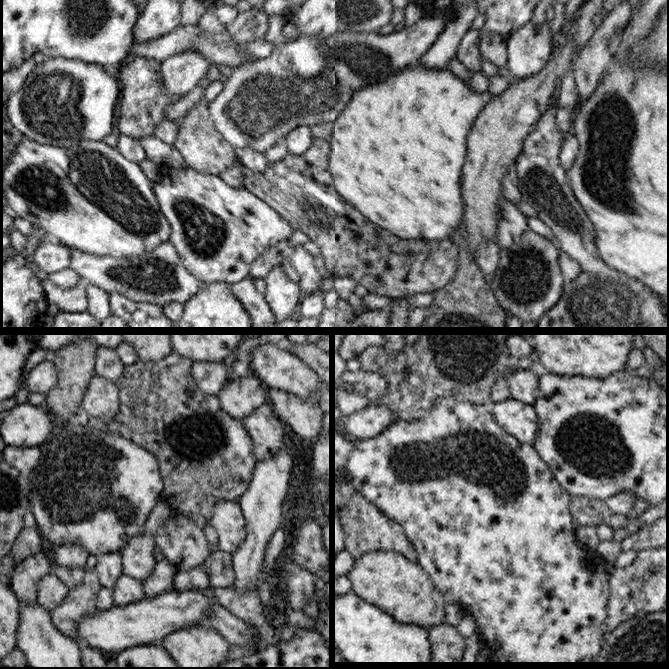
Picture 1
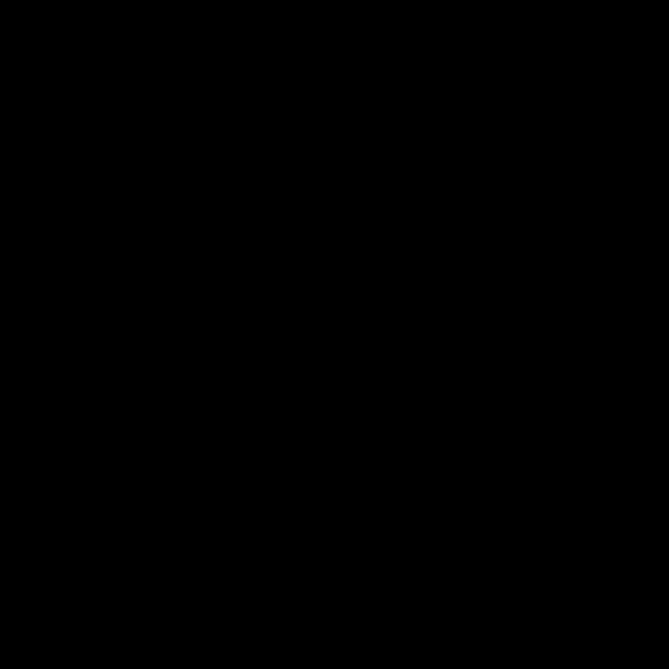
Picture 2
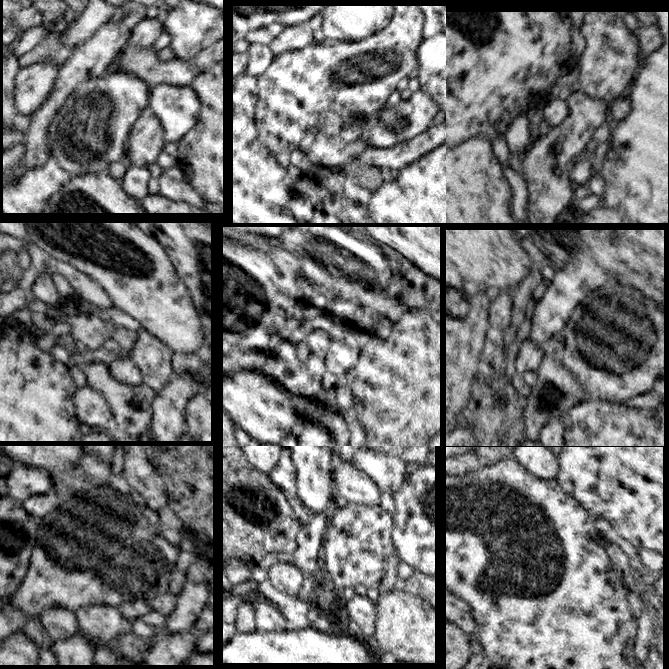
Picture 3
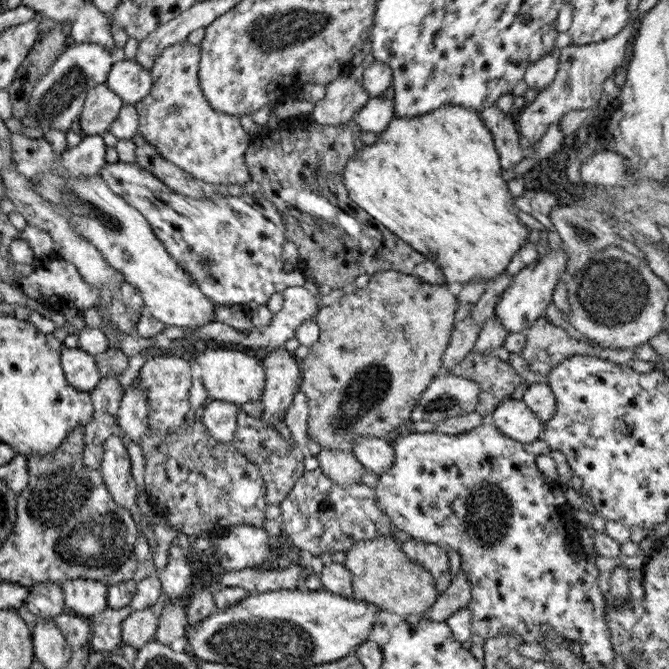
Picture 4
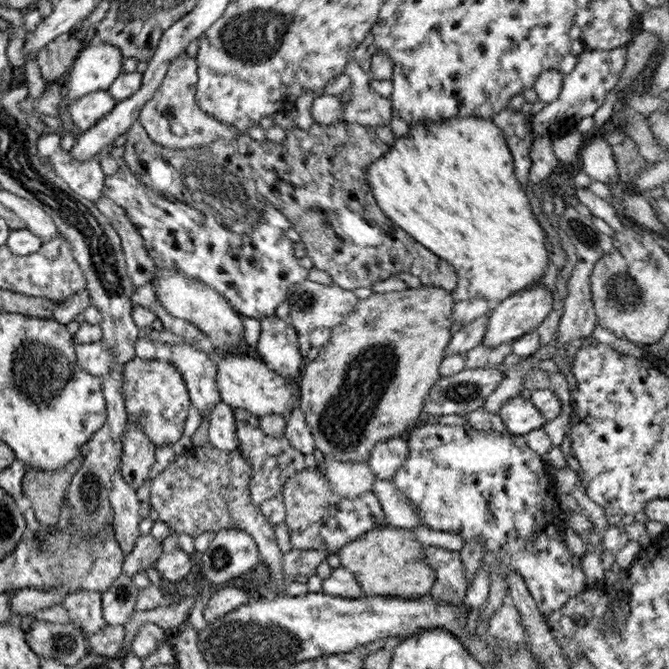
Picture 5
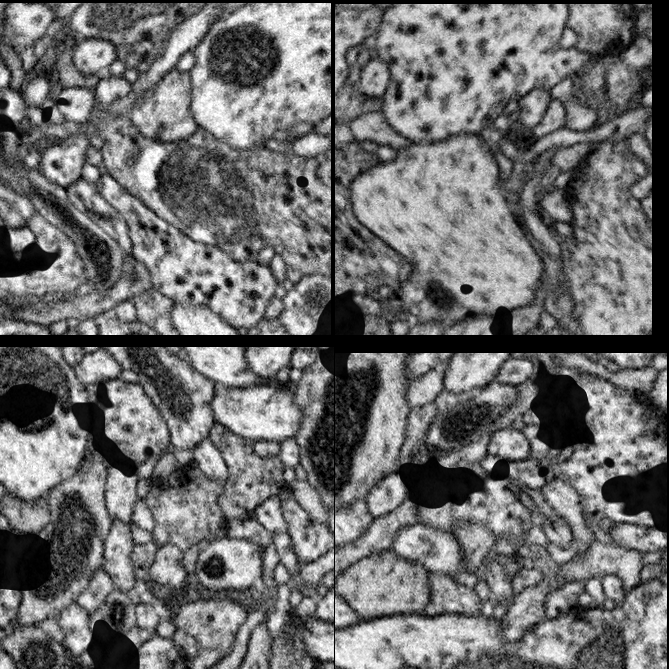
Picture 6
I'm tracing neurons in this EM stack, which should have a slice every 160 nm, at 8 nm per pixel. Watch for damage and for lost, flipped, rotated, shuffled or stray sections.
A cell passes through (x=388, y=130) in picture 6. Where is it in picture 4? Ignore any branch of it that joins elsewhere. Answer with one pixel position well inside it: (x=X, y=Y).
(x=343, y=98)

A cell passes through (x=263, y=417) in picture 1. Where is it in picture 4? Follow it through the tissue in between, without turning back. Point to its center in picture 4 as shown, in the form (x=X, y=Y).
(x=280, y=465)

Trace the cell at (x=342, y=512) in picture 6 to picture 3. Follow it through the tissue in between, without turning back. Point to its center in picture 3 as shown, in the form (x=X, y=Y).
(x=351, y=483)

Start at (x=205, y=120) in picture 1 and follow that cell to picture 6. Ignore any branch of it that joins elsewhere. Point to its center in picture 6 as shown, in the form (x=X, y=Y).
(x=166, y=118)

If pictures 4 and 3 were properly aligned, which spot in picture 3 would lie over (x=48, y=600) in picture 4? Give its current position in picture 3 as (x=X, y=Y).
(x=63, y=637)

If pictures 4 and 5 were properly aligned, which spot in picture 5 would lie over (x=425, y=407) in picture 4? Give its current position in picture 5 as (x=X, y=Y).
(x=428, y=400)

